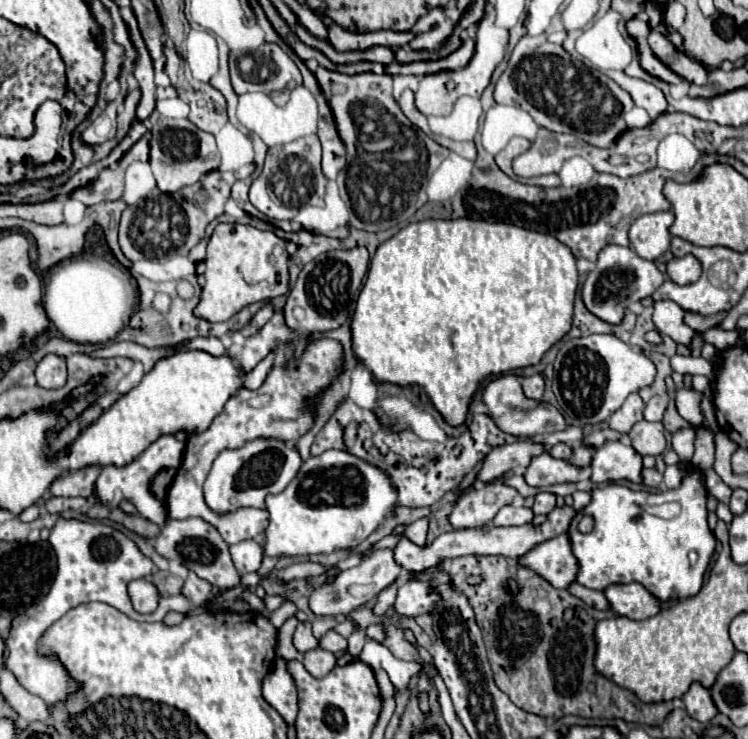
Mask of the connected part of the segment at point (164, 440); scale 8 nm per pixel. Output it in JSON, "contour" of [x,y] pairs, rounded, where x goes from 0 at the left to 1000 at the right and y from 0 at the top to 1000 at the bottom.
{"contour":[[[215,589],[213,594],[207,594],[207,597],[205,597],[183,621],[178,621],[175,627],[170,627],[170,629],[164,629],[164,632],[154,632],[154,629],[138,632],[138,637],[135,637],[135,643],[132,643],[130,654],[127,654],[130,664],[127,664],[127,670],[124,670],[122,675],[146,683],[146,681],[151,678],[154,664],[159,662],[159,664],[164,667],[164,673],[172,675],[172,678],[186,689],[186,694],[189,694],[194,702],[210,708],[213,713],[221,710],[221,702],[223,702],[223,694],[221,694],[221,686],[218,686],[221,679],[213,678],[206,670],[202,670],[202,664],[199,664],[199,651],[202,651],[205,643],[207,643],[210,637],[215,637],[218,632],[239,632],[239,629],[242,629],[242,618],[245,618],[245,608],[247,608],[247,599],[239,597],[234,589]]]}

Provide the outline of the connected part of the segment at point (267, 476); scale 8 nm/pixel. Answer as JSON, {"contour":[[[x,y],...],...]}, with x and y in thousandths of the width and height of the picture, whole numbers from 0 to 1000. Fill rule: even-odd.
{"contour":[[[341,594],[330,597],[320,608],[301,608],[287,621],[277,651],[274,651],[274,678],[285,691],[311,691],[317,686],[354,686],[354,673],[360,667],[376,667],[386,651],[397,643],[402,632],[402,616],[392,602],[384,602],[373,594]],[[338,618],[341,618],[341,640],[338,640]]]}

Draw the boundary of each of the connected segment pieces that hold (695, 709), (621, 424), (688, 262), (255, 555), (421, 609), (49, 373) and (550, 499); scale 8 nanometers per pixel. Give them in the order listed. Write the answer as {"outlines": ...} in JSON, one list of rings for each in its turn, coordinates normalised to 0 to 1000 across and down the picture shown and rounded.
{"outlines":[[[[934,924],[921,930],[921,935],[913,940],[913,951],[918,957],[918,968],[932,976],[943,978],[959,968],[959,959],[956,959],[956,951],[951,949],[948,935]]],[[[844,532],[836,540],[836,545],[814,564],[814,578],[828,586],[838,586],[844,575],[849,575],[849,570],[857,570],[857,567],[860,567],[860,543],[854,532]]],[[[916,345],[916,348],[900,348],[892,356],[892,372],[897,380],[905,386],[921,386],[929,383],[937,372],[937,356],[929,345]]],[[[330,729],[309,737],[309,756],[322,778],[344,773],[349,767],[349,754],[352,754],[352,743],[341,729]]],[[[544,786],[533,794],[528,827],[541,835],[557,835],[563,829],[579,827],[579,821],[590,813],[590,805],[582,800],[579,786]]],[[[63,480],[57,488],[49,494],[47,502],[49,518],[60,526],[79,526],[90,516],[90,497],[87,497],[87,483],[79,480]]],[[[718,667],[713,694],[715,697],[731,697],[742,686],[742,670],[739,667]]]]}

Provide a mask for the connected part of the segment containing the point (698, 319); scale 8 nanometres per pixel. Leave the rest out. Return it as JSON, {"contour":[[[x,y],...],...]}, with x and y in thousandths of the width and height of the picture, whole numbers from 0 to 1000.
{"contour":[[[967,421],[953,428],[940,429],[932,424],[917,422],[913,434],[929,448],[940,448],[963,438],[969,432],[971,424],[973,422]]]}

